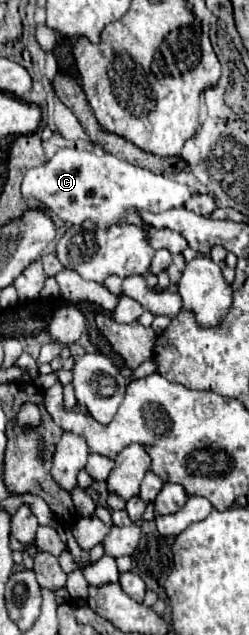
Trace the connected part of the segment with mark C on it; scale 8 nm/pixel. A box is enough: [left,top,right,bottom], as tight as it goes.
[22,148,196,228]

